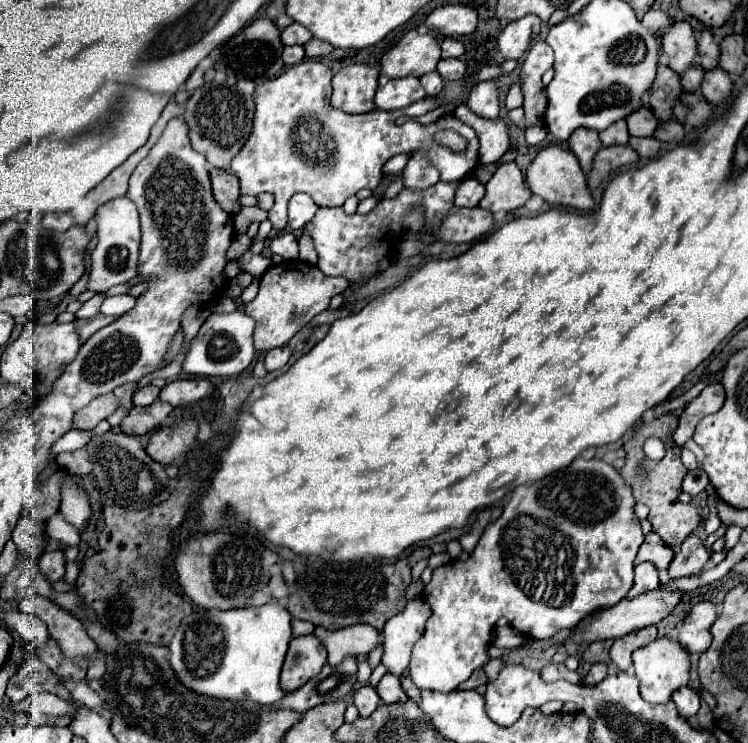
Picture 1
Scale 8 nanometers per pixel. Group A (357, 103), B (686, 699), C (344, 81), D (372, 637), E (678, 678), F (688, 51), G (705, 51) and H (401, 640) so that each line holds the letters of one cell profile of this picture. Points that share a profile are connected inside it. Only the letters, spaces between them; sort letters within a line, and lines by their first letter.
A C
B
D
E
F
G
H

